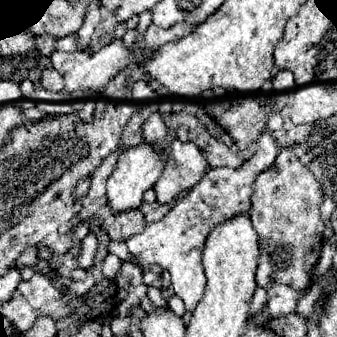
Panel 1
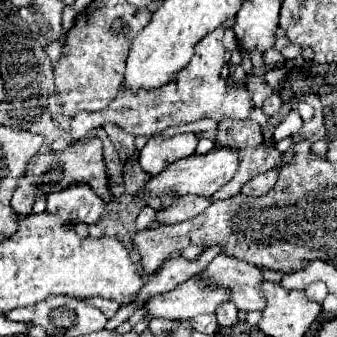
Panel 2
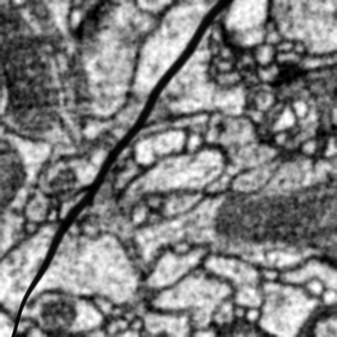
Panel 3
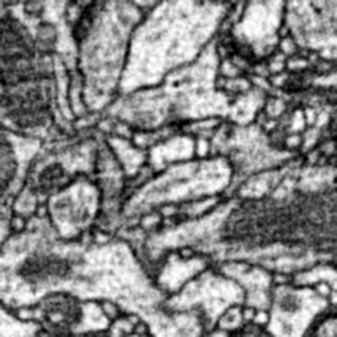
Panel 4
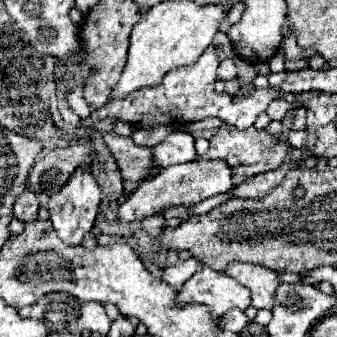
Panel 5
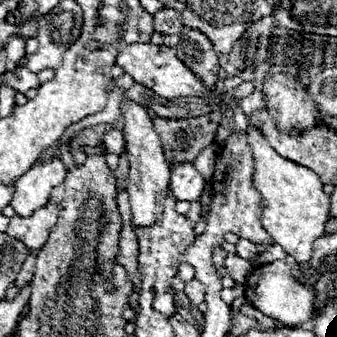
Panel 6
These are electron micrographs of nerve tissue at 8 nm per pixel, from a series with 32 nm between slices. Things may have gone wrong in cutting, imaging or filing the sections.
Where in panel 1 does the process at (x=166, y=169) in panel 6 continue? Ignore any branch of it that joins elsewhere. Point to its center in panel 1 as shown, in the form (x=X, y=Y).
(x=139, y=168)

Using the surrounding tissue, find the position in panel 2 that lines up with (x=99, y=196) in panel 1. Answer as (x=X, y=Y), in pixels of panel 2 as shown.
(x=247, y=168)

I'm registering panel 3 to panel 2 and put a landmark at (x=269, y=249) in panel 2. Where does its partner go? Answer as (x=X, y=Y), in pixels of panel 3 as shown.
(x=262, y=245)

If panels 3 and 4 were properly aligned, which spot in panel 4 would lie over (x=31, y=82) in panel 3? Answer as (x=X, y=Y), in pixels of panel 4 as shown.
(x=25, y=78)

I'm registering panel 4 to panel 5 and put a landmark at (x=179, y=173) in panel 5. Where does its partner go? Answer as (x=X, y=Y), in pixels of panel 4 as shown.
(x=179, y=173)

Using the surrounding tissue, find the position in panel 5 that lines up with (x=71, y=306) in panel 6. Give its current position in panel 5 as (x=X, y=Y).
(x=327, y=225)

